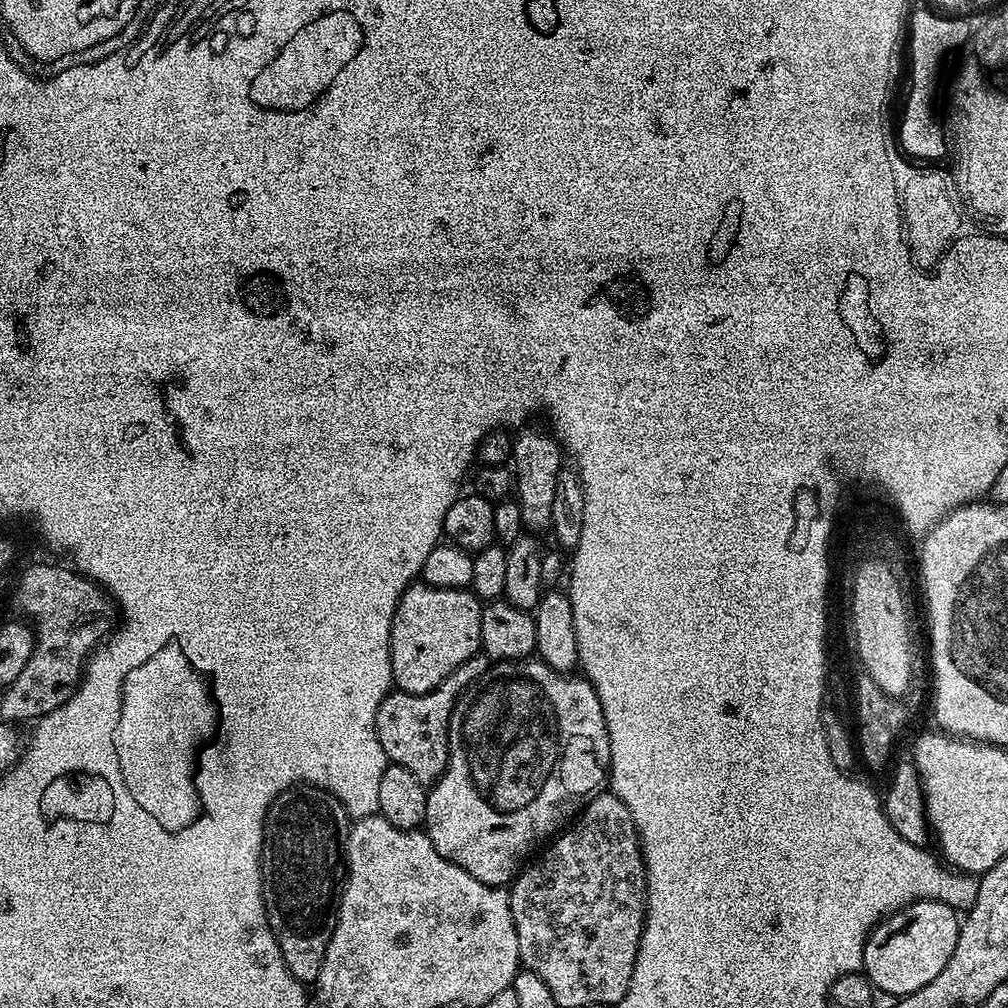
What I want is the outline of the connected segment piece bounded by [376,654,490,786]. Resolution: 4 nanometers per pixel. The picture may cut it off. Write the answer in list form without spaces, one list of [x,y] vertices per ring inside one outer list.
[[[477,654],[466,658],[458,670],[454,670],[434,690],[426,694],[410,694],[393,690],[378,706],[376,733],[382,750],[391,763],[406,766],[418,782],[431,786],[439,780],[448,765],[448,723],[454,706],[469,684],[487,672],[490,661],[487,656]]]

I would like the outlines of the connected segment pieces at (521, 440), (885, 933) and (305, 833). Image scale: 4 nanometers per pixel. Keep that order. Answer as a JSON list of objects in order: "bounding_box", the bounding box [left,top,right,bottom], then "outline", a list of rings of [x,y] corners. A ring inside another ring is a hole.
[{"bounding_box":[510,427,564,534],"outline":[[[523,427],[520,430],[522,432],[519,435],[515,435],[510,453],[514,469],[514,494],[519,502],[519,510],[522,511],[524,528],[531,533],[540,534],[540,531],[547,531],[552,524],[554,497],[558,486],[558,474],[564,467],[564,461],[562,461],[564,452],[559,445],[559,441],[551,433],[546,430],[545,433],[538,428],[528,427]]]},{"bounding_box":[862,900,960,997],"outline":[[[914,900],[885,916],[869,932],[865,943],[862,971],[873,989],[902,997],[914,994],[914,990],[922,990],[926,982],[934,982],[934,978],[946,970],[954,946],[958,946],[960,922],[957,909],[937,900]]]},{"bounding_box":[260,786,350,986],"outline":[[[297,786],[289,788],[281,796],[277,796],[268,808],[268,816],[264,820],[264,847],[260,849],[260,881],[264,891],[264,909],[270,922],[270,930],[280,947],[282,958],[286,962],[286,970],[294,974],[294,978],[305,986],[315,984],[318,978],[318,970],[322,970],[322,958],[326,958],[326,946],[332,937],[332,931],[336,925],[336,914],[340,911],[340,893],[342,885],[346,879],[346,856],[345,848],[348,843],[348,829],[350,827],[350,817],[342,806],[342,802],[336,796],[325,792],[323,788],[313,788],[311,786]]]}]

